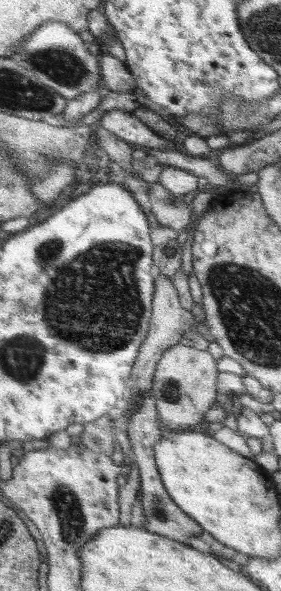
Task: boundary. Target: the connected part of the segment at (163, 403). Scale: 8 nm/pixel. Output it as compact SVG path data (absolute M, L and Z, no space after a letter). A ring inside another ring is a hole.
M178 343L169 348L158 361L153 375L150 395L160 403L159 416L170 431L188 429L188 425L198 425L204 413L217 401L216 395L216 361L208 351L198 351L194 347Z

